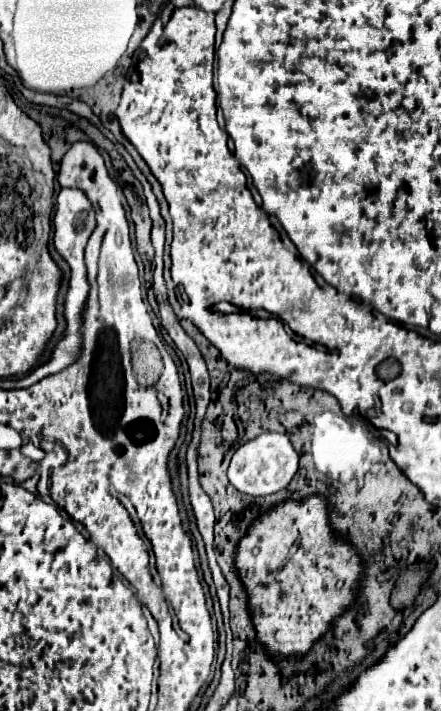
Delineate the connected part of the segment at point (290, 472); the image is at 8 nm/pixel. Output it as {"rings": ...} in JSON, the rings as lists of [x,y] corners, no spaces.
{"rings":[[[264,432],[234,452],[228,468],[228,480],[238,492],[248,496],[276,494],[284,490],[294,478],[294,474],[298,472],[298,458],[300,456],[286,434]]]}

